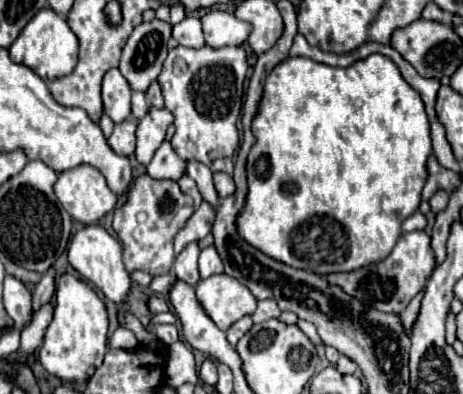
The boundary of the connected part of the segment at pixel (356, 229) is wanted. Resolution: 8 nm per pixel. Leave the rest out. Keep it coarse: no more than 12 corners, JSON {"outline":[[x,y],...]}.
{"outline":[[394,62],[268,74],[240,236],[382,260],[432,152]]}

